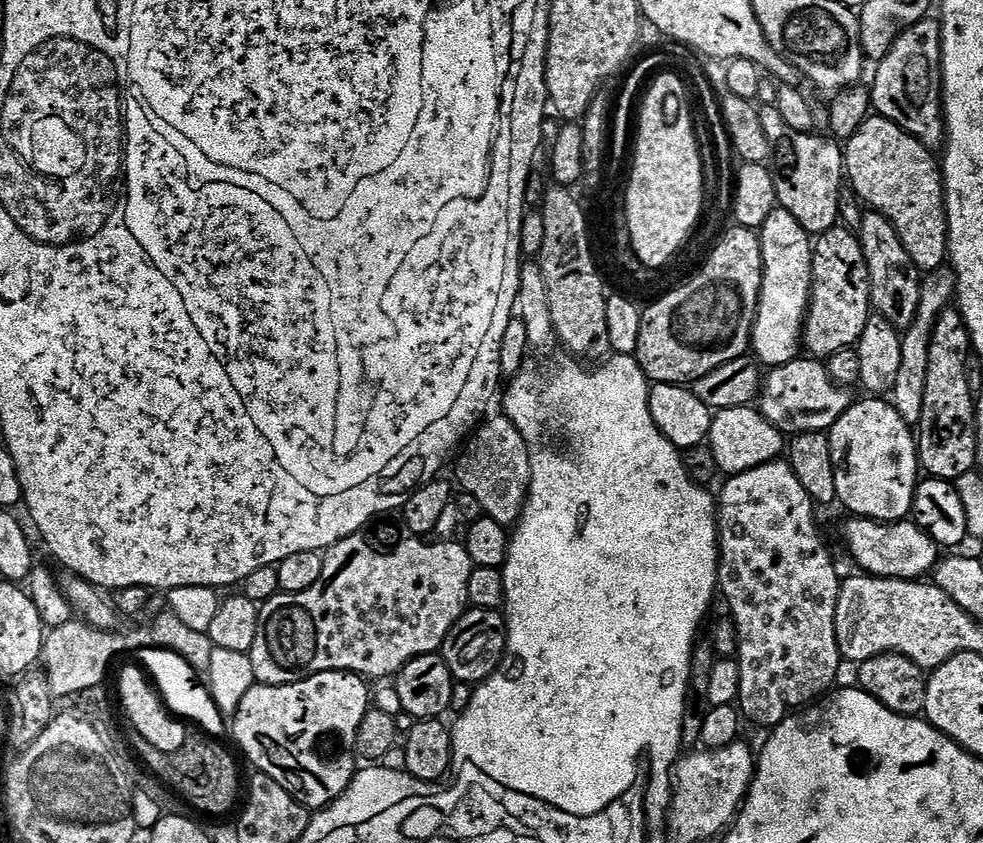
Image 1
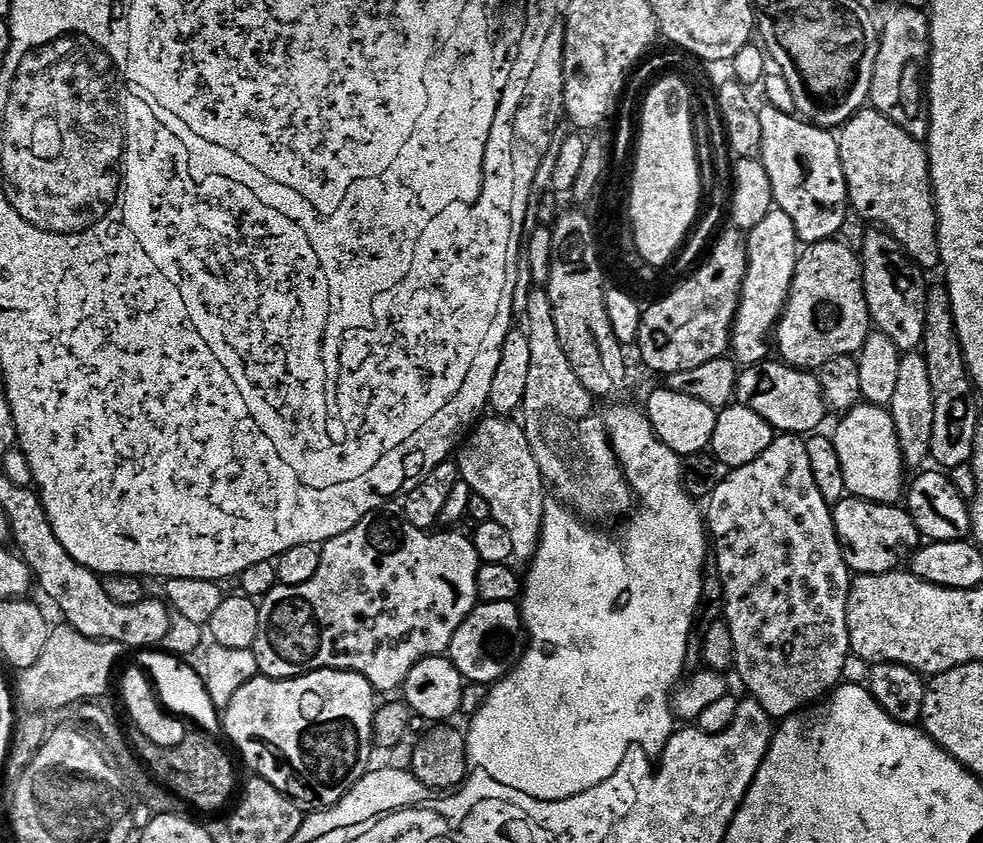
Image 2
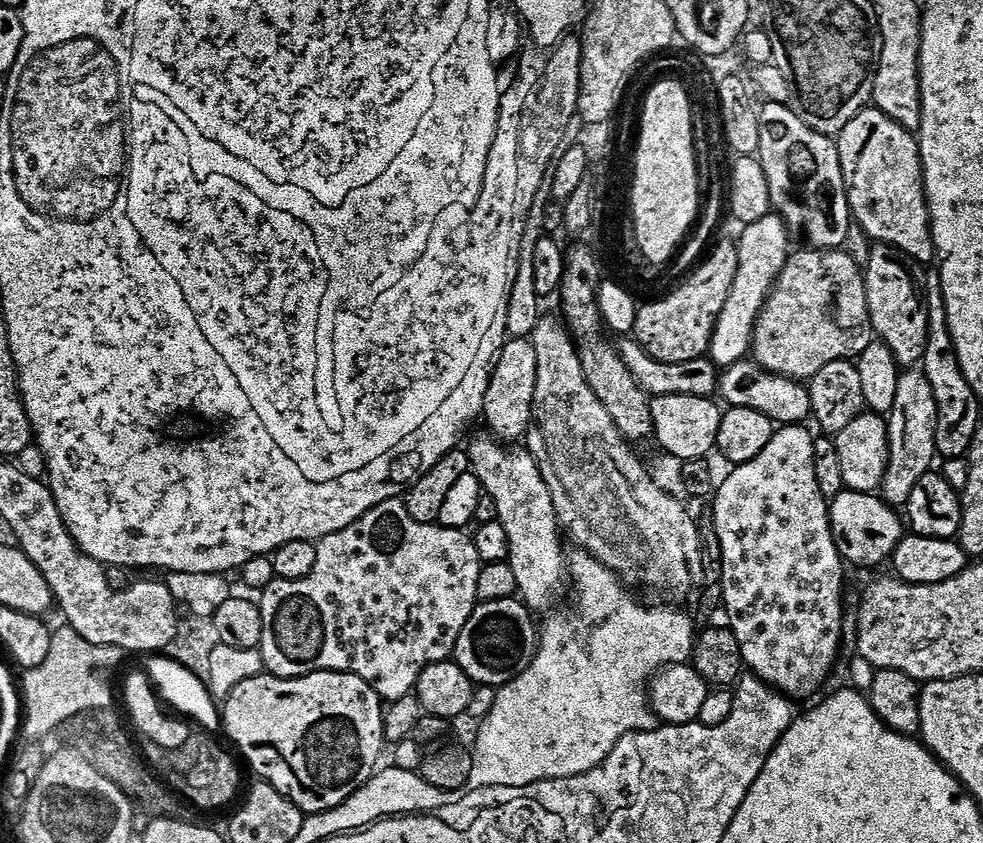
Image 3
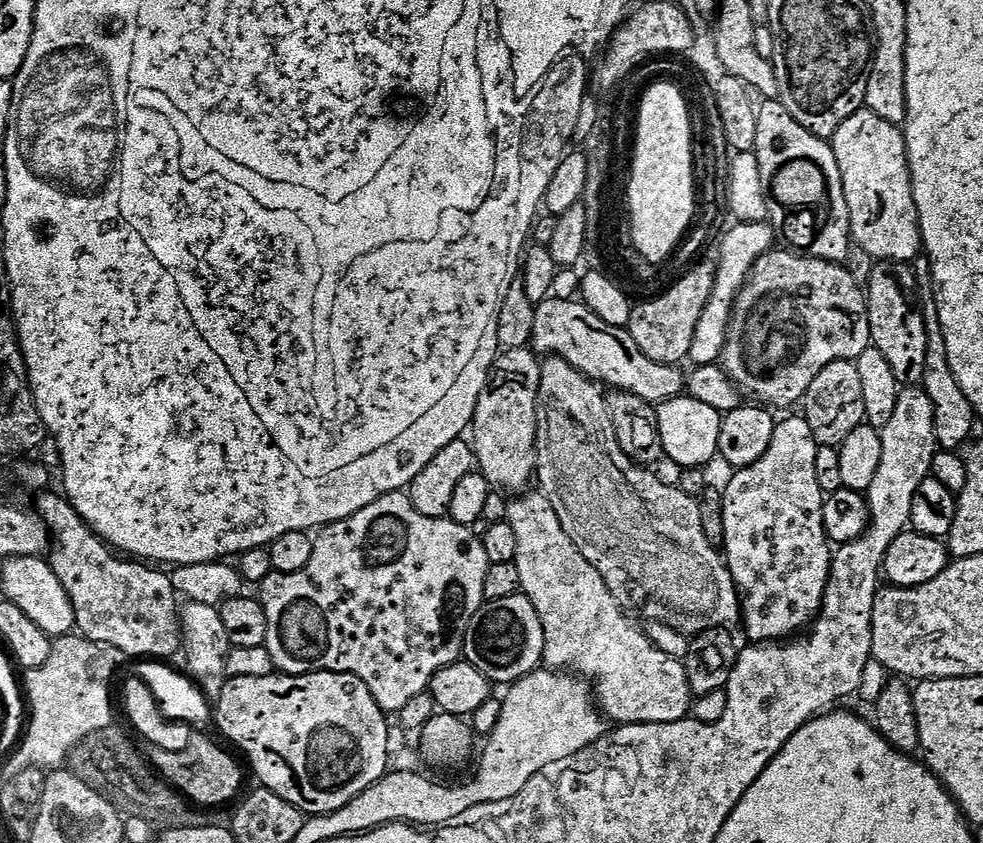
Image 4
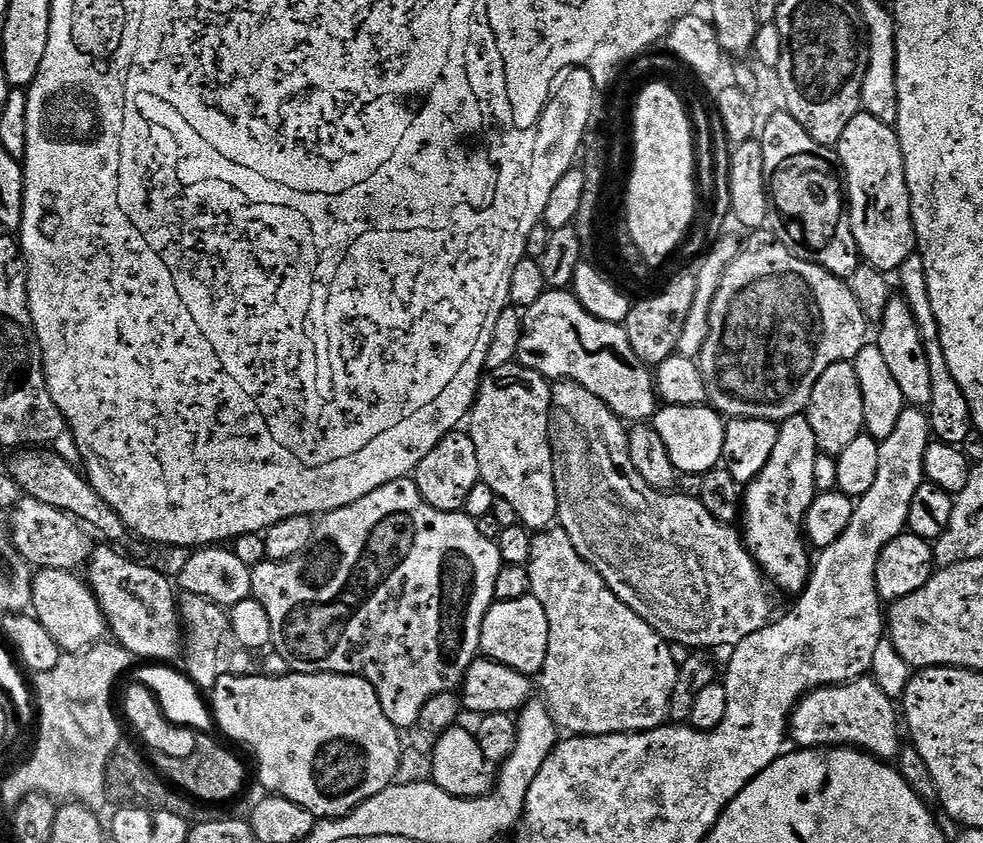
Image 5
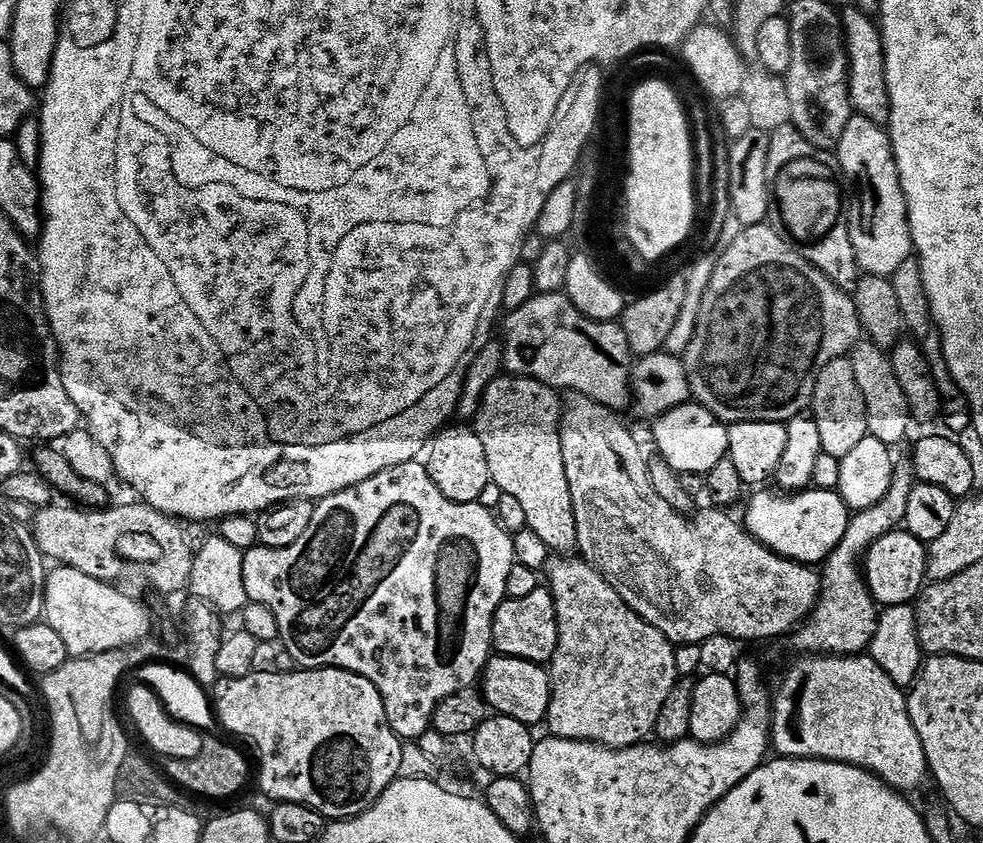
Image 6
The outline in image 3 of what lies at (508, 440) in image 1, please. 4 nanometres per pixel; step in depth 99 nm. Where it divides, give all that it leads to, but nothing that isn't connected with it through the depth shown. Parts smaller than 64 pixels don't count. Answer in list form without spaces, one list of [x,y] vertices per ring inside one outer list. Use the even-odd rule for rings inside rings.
[[[483,434],[472,445],[466,448],[468,467],[476,475],[483,488],[483,493],[494,498],[497,506],[497,520],[502,530],[506,530],[506,538],[510,542],[507,564],[514,570],[514,578],[518,578],[516,591],[533,613],[547,613],[553,607],[552,595],[563,586],[566,578],[566,552],[560,549],[562,525],[556,518],[554,498],[550,498],[550,490],[542,478],[542,470],[538,470],[538,462],[524,446],[509,446],[491,434]]]

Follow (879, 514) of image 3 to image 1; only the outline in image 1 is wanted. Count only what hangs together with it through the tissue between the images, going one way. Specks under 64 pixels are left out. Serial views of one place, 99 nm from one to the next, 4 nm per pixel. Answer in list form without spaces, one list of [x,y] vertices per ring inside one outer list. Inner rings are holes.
[[[864,516],[849,519],[844,528],[848,548],[856,559],[857,569],[869,576],[885,576],[891,580],[920,580],[935,569],[941,559],[941,549],[911,519],[895,522],[868,520]]]

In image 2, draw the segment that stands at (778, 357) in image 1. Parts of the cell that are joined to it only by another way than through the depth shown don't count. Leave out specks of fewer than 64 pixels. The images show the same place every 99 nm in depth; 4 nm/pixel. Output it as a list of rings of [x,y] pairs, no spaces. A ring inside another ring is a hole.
[[[773,207],[772,212],[766,214],[766,218],[762,218],[762,222],[758,222],[758,226],[754,226],[752,231],[747,233],[746,239],[748,242],[748,269],[740,295],[740,308],[736,312],[736,322],[732,326],[730,345],[731,355],[740,366],[758,364],[762,360],[769,359],[770,341],[773,339],[776,323],[779,322],[785,306],[788,305],[790,286],[796,273],[796,261],[800,259],[802,251],[800,239],[797,238],[794,230],[794,222],[790,222],[790,214],[786,214],[777,207]]]

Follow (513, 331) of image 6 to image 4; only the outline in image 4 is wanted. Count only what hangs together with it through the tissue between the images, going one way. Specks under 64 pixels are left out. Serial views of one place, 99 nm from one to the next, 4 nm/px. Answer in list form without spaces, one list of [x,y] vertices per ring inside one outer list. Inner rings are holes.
[[[549,298],[543,300],[540,304],[536,305],[536,313],[534,314],[534,330],[531,341],[531,347],[537,353],[547,354],[548,356],[560,356],[566,362],[570,362],[570,366],[574,366],[582,373],[583,376],[589,376],[592,380],[599,382],[601,385],[607,386],[609,389],[617,392],[629,392],[638,398],[642,398],[648,404],[660,405],[667,402],[667,400],[674,399],[676,396],[681,395],[686,388],[686,376],[679,367],[675,364],[659,364],[650,358],[646,358],[646,354],[642,354],[642,350],[638,350],[638,342],[634,342],[634,338],[629,334],[627,328],[615,328],[610,326],[610,322],[602,322],[602,318],[598,318],[598,314],[594,314],[584,305],[579,299],[576,300],[556,300],[557,298]]]

